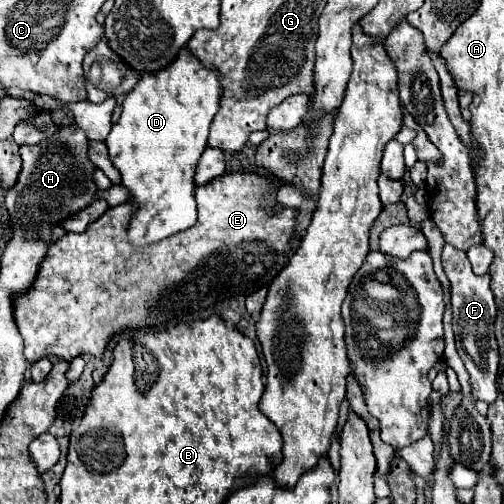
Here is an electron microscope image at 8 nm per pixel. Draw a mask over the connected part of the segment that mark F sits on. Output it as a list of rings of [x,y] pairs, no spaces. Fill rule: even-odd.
[[[449,243],[443,245],[441,261],[443,261],[443,271],[447,273],[449,283],[451,283],[453,331],[455,331],[457,353],[463,359],[467,371],[471,375],[469,385],[471,385],[473,397],[491,405],[497,399],[497,371],[499,371],[499,347],[497,347],[497,339],[495,339],[497,305],[495,305],[495,297],[491,293],[491,277],[475,275],[471,271],[467,253],[455,249]]]

